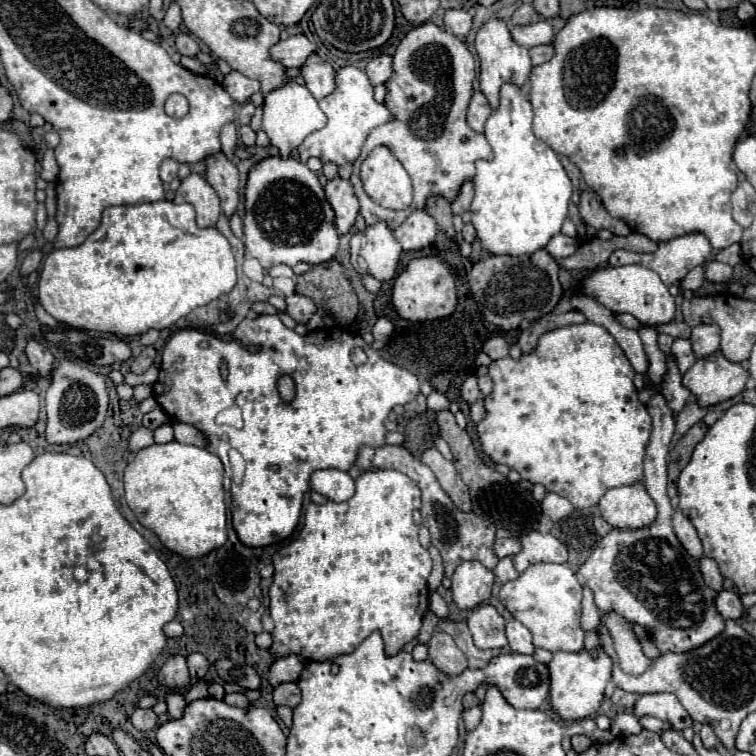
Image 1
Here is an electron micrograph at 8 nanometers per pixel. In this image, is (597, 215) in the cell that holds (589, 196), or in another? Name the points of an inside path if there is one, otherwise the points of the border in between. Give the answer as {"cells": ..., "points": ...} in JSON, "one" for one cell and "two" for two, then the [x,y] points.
{"cells":"one","points":[[593,201]]}

